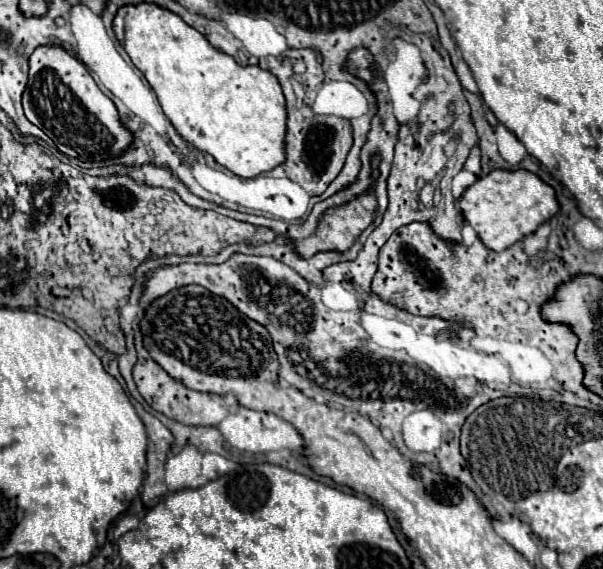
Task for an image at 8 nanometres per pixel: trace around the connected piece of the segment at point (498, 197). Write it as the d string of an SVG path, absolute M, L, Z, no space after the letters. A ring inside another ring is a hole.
M493 170L465 190L461 196L461 212L475 228L481 242L491 250L501 252L533 234L537 226L555 216L559 212L559 202L555 190L529 170Z

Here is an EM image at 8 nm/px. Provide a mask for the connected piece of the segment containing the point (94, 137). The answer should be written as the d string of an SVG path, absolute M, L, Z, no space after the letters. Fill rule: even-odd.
M59 44L37 46L33 50L33 54L29 56L29 80L23 90L21 104L23 104L25 118L31 124L45 130L47 134L51 134L53 142L57 144L57 150L69 158L77 158L83 162L103 162L109 158L119 158L123 152L127 152L133 146L135 136L121 124L119 112L117 112L113 100L107 98L99 90L99 86L95 84L95 80L91 78L89 70L87 70L87 66Z

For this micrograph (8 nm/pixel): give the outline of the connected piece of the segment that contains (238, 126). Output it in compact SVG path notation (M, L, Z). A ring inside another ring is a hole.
M141 2L141 4L137 4L137 6L131 6L131 4L129 4L129 6L121 6L121 8L117 10L117 14L115 14L113 28L115 28L115 24L117 24L117 40L121 40L121 46L123 46L125 52L129 54L131 62L143 72L143 76L147 78L147 82L149 82L151 88L155 90L155 94L157 94L157 98L159 98L159 104L161 104L165 116L171 120L173 128L177 130L177 134L179 134L187 144L191 144L195 150L201 150L201 152L211 154L221 166L225 166L227 170L231 170L233 174L241 176L241 178L255 178L255 176L259 176L259 174L263 174L263 172L269 172L269 170L273 170L273 168L277 168L277 166L281 166L281 164L285 162L287 108L285 108L283 90L281 90L281 86L279 86L275 74L271 74L271 72L267 72L267 70L263 70L263 68L259 68L259 66L239 66L229 54L225 54L225 52L213 48L213 46L209 44L209 40L207 40L201 32L197 32L195 28L191 28L189 24L185 24L183 18L179 18L177 14L165 10L165 8L157 6L157 4Z

